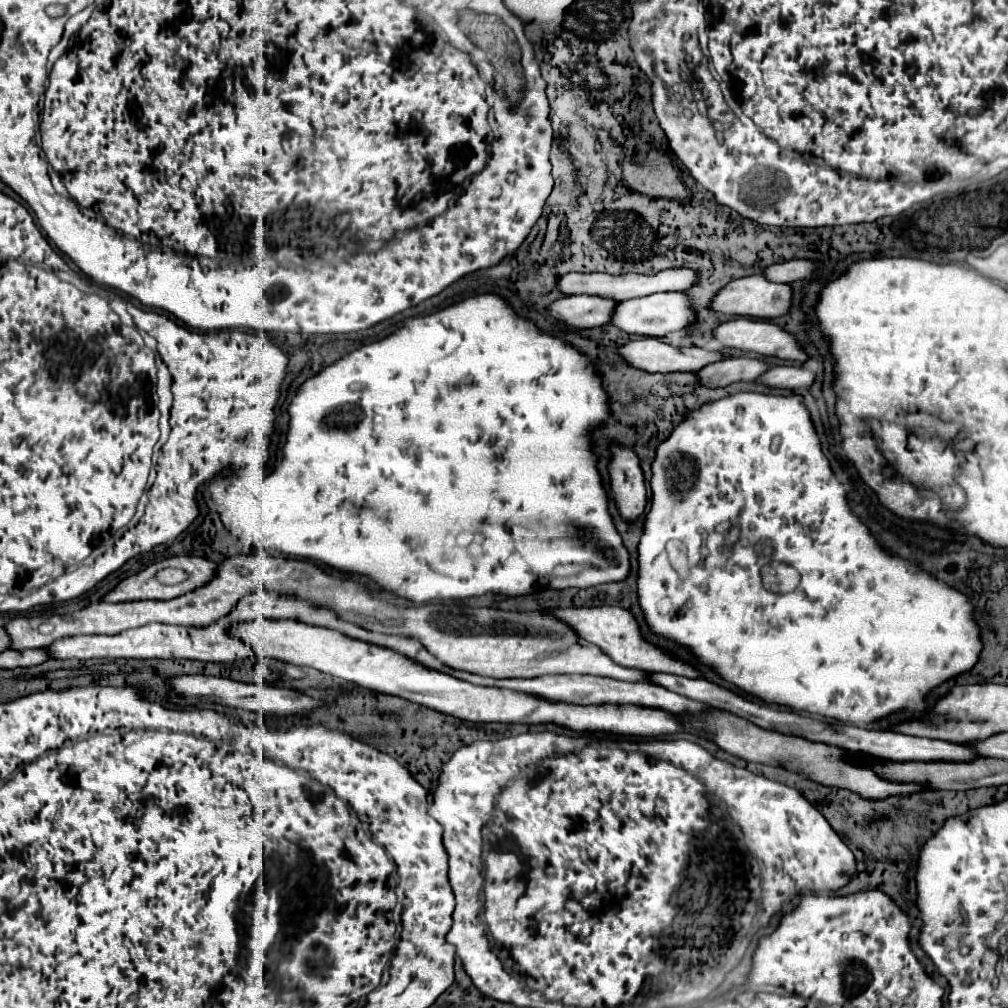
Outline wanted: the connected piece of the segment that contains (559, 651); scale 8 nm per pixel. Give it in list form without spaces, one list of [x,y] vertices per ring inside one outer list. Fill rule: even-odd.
[[[266,550],[256,554],[238,554],[224,558],[214,578],[178,598],[172,600],[134,600],[134,602],[92,602],[72,614],[54,616],[14,616],[4,624],[14,650],[42,648],[50,642],[76,636],[78,630],[114,630],[114,634],[144,626],[148,622],[164,624],[190,624],[206,626],[220,616],[228,614],[242,594],[248,594],[254,586],[274,586],[274,590],[302,590],[310,598],[318,598],[324,606],[334,606],[340,618],[358,622],[370,630],[382,630],[386,634],[414,634],[426,650],[438,654],[442,662],[456,670],[470,670],[482,676],[494,678],[532,678],[544,674],[594,674],[618,680],[648,682],[648,672],[636,668],[624,668],[612,662],[598,646],[586,642],[576,630],[570,630],[562,620],[550,612],[506,612],[498,608],[476,608],[454,600],[434,600],[420,606],[396,606],[372,596],[370,588],[358,582],[358,576],[338,572],[330,566],[316,564],[312,560],[270,556]],[[36,640],[36,642],[24,642]]]

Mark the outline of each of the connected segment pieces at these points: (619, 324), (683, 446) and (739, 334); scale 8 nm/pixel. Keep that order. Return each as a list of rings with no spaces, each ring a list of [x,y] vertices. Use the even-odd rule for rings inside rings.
[[[658,292],[658,294],[648,294],[640,298],[630,298],[622,300],[614,306],[614,312],[610,314],[610,320],[616,328],[636,334],[636,336],[666,336],[668,332],[678,332],[694,322],[694,312],[690,310],[688,298],[682,292]],[[626,326],[644,326],[644,328],[626,328]]]
[[[742,392],[742,394],[734,394],[730,398],[722,398],[718,402],[710,402],[710,406],[702,406],[702,410],[694,410],[694,414],[690,414],[690,418],[686,418],[686,422],[682,422],[682,426],[678,426],[678,430],[674,430],[674,434],[670,434],[670,438],[662,446],[658,446],[658,454],[652,464],[654,474],[652,474],[652,482],[650,482],[651,507],[643,521],[644,534],[638,544],[638,554],[640,554],[640,558],[638,558],[638,564],[640,564],[638,596],[640,596],[640,606],[646,614],[646,622],[650,624],[654,634],[688,646],[704,664],[712,666],[724,680],[736,684],[738,688],[742,688],[748,694],[762,698],[764,702],[784,704],[784,706],[790,706],[796,710],[806,710],[806,712],[830,716],[830,718],[836,718],[842,722],[872,722],[872,720],[888,716],[896,710],[922,712],[926,708],[924,698],[932,688],[940,686],[942,682],[946,682],[962,672],[972,670],[972,666],[978,662],[982,642],[980,642],[980,628],[972,618],[974,604],[962,592],[936,580],[932,574],[918,570],[914,564],[910,564],[902,558],[894,558],[894,556],[886,554],[876,544],[876,540],[868,534],[868,528],[856,516],[852,516],[848,502],[846,502],[846,492],[842,490],[842,484],[832,474],[828,460],[826,462],[824,460],[826,460],[826,456],[820,450],[820,442],[818,442],[818,436],[814,434],[810,414],[796,396],[770,396],[770,394]],[[676,454],[694,458],[696,468],[698,468],[698,478],[686,494],[678,494],[668,478],[668,462]],[[668,540],[682,540],[688,546],[688,560],[690,560],[692,576],[684,584],[680,584],[676,570],[670,568],[666,550],[664,550]],[[770,560],[786,562],[800,572],[802,580],[796,590],[792,590],[788,594],[772,594],[764,588],[762,580],[760,580],[760,568],[764,564],[768,564]],[[750,578],[754,578],[754,590],[738,590],[738,586],[746,586],[746,582],[750,582]]]
[[[734,318],[714,330],[714,338],[732,350],[776,356],[782,360],[804,362],[808,356],[796,344],[796,338],[782,328],[750,318]]]

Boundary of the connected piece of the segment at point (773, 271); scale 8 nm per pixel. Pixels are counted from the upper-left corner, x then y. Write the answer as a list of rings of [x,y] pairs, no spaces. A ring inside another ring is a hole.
[[[788,260],[788,262],[780,262],[780,264],[772,264],[768,268],[762,270],[762,276],[770,282],[794,282],[800,278],[810,276],[816,270],[814,262],[810,260]]]

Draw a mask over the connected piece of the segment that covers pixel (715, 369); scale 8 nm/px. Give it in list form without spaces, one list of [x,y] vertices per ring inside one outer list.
[[[726,358],[706,364],[698,370],[698,380],[706,388],[724,388],[732,382],[752,382],[758,374],[766,372],[766,364],[754,358]]]

